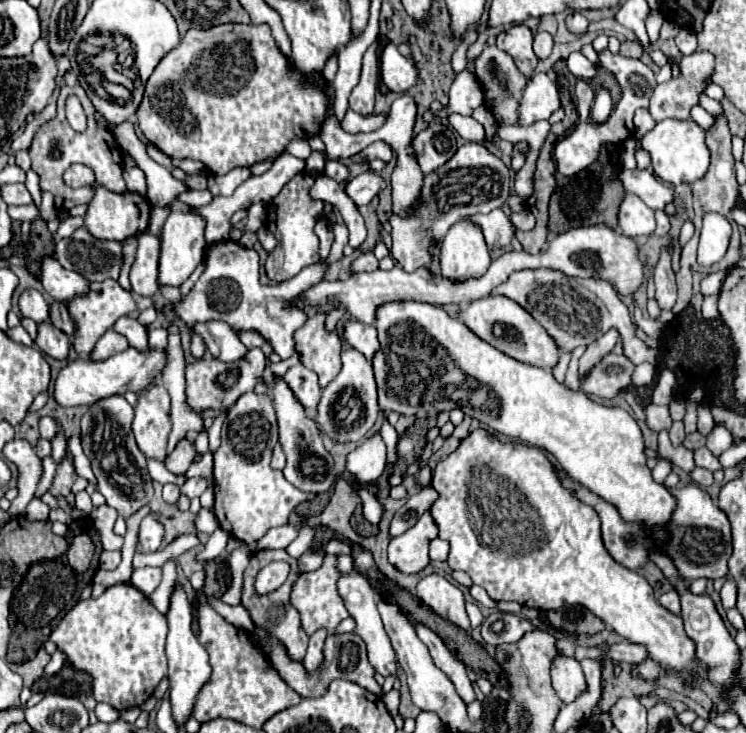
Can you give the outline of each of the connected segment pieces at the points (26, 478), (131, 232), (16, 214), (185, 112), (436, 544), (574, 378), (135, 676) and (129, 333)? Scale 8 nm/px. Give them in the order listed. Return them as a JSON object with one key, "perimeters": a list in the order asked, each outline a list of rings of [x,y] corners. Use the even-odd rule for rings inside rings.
{"perimeters":[[[[11,440],[3,446],[3,456],[19,468],[19,496],[13,500],[11,516],[23,514],[25,506],[33,500],[35,488],[41,478],[41,460],[27,440]]],[[[97,188],[93,200],[89,202],[89,210],[87,210],[87,216],[85,216],[85,226],[87,230],[95,236],[95,238],[101,238],[101,240],[127,240],[131,236],[137,236],[141,234],[145,228],[147,228],[147,198],[145,196],[139,196],[139,194],[133,194],[133,192],[125,192],[125,194],[115,194],[115,192],[109,192],[105,188]]],[[[35,204],[9,206],[9,216],[11,216],[11,220],[19,220],[19,222],[35,222],[39,218],[39,208]]],[[[221,24],[209,30],[191,28],[183,42],[159,62],[147,82],[137,120],[147,142],[169,158],[199,160],[215,174],[227,174],[237,166],[277,158],[293,138],[317,136],[325,114],[327,98],[321,76],[297,72],[279,52],[265,24]]],[[[435,538],[431,542],[431,550],[429,550],[431,560],[445,560],[447,554],[449,554],[449,542],[445,542],[441,538]]],[[[583,346],[581,348],[575,348],[572,352],[572,358],[568,366],[566,373],[564,385],[573,391],[578,391],[580,389],[580,382],[578,378],[578,367],[579,367],[579,358],[583,354]]],[[[117,584],[107,588],[99,598],[89,598],[79,602],[61,624],[53,630],[51,638],[59,650],[67,654],[67,660],[83,672],[93,676],[93,696],[97,702],[111,704],[115,710],[125,710],[131,706],[141,706],[157,688],[157,684],[167,676],[167,656],[165,656],[165,636],[167,636],[167,620],[157,608],[149,602],[145,594],[141,594],[131,584]]],[[[123,316],[115,322],[113,330],[117,334],[123,334],[129,342],[129,346],[137,348],[137,350],[145,350],[147,348],[147,328],[135,320],[135,318],[129,318],[129,316]]]]}

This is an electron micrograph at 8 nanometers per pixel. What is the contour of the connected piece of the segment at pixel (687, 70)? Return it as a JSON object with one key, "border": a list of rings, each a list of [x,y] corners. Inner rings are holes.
{"border":[[[695,52],[689,56],[681,56],[679,60],[679,74],[673,76],[669,82],[663,82],[655,88],[651,96],[651,106],[649,112],[651,116],[659,122],[665,118],[675,118],[675,120],[689,120],[691,118],[691,108],[699,104],[699,96],[705,92],[707,84],[711,82],[715,66],[715,56],[711,52]]]}

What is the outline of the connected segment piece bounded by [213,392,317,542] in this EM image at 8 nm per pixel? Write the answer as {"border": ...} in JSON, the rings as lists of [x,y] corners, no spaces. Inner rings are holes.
{"border":[[[255,392],[243,394],[237,404],[229,410],[223,430],[221,430],[221,446],[215,452],[215,506],[213,514],[219,522],[219,526],[233,534],[237,540],[243,542],[255,542],[267,534],[269,528],[289,524],[291,514],[295,506],[303,500],[311,500],[317,494],[301,492],[293,484],[285,480],[281,470],[271,468],[271,454],[277,444],[277,420],[275,420],[275,408],[269,396],[257,396]]]}

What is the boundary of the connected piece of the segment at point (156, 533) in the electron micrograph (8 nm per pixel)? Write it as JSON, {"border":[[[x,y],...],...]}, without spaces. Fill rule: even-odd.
{"border":[[[149,514],[141,520],[139,526],[139,538],[137,538],[137,550],[143,554],[155,552],[163,540],[163,526],[159,522],[159,516]]]}

